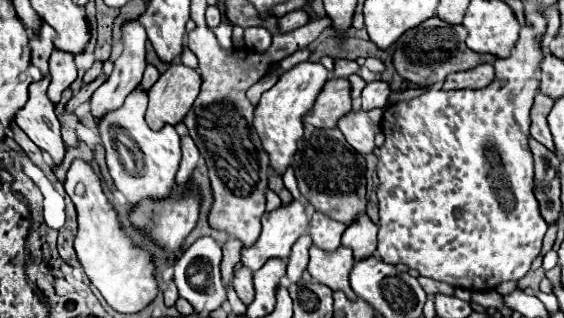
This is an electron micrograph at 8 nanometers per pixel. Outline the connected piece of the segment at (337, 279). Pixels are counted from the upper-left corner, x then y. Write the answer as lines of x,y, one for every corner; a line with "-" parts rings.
318,247
310,249
310,263
308,271
314,281
328,285
332,291
342,291
350,301
356,301
358,297
350,289
348,275
354,267
352,251
346,247
338,247
338,251
326,253

